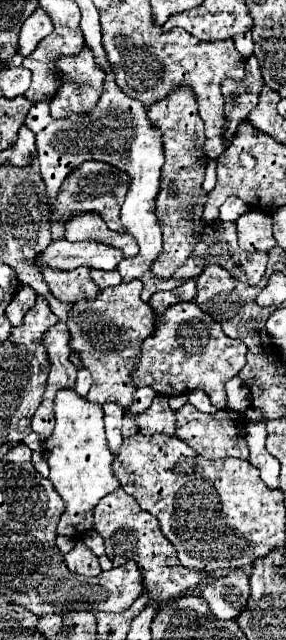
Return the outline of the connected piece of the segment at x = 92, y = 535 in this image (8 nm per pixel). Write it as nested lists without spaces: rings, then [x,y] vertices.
[[[90,530],[90,532],[84,536],[84,544],[86,544],[96,556],[102,556],[102,554],[104,554],[104,542],[102,542],[102,538],[100,538],[94,530]]]

